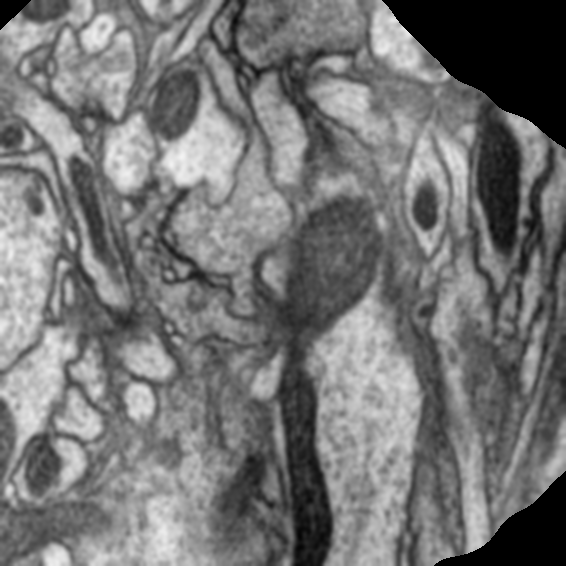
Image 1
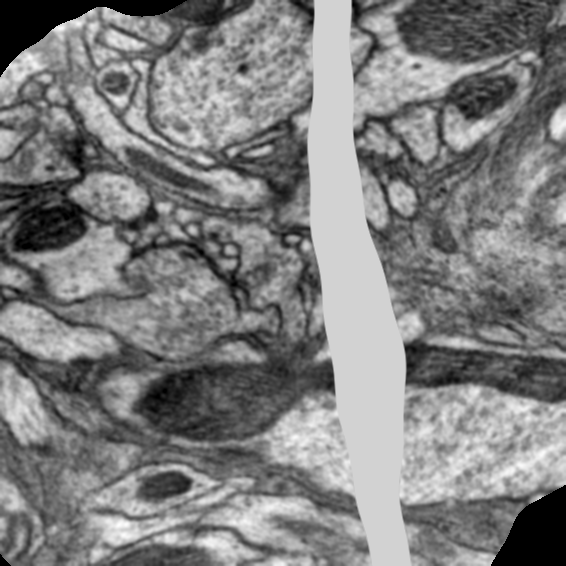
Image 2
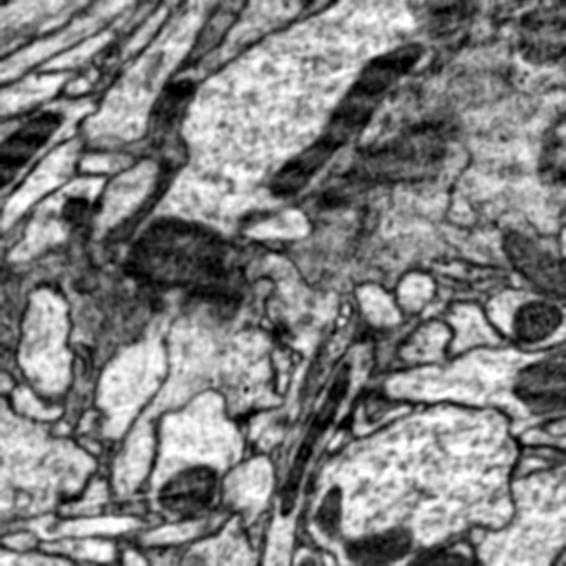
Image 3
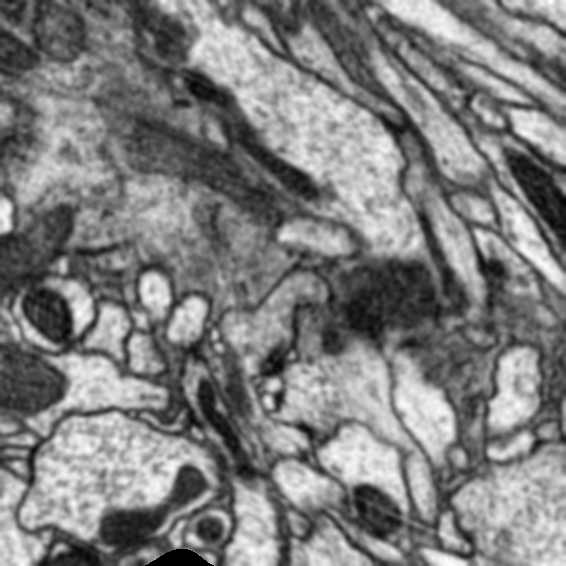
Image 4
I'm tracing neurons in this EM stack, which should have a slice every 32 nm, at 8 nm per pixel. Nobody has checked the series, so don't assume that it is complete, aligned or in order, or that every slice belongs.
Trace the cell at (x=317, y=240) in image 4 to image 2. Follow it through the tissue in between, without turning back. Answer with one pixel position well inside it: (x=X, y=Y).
(x=410, y=323)

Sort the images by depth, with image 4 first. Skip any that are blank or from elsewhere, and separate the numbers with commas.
4, 3, 1, 2

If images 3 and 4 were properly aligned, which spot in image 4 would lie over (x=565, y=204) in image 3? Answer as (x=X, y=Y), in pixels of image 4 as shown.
(x=9, y=178)

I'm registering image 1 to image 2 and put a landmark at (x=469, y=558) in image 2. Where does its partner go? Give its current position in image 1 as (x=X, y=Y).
(x=469, y=476)

